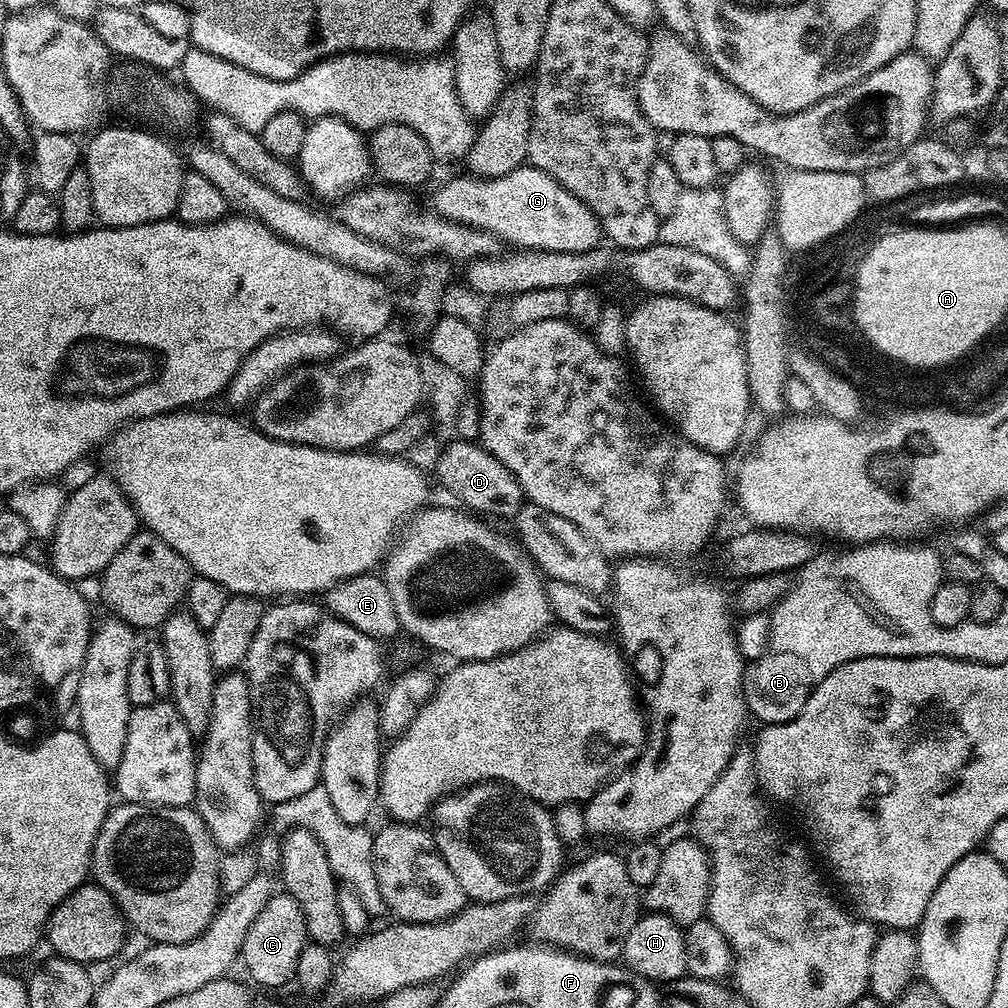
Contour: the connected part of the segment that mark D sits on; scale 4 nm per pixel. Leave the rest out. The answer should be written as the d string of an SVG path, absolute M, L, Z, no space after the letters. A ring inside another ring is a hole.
M459 438L453 441L453 444L448 444L441 450L440 457L436 460L436 476L445 490L458 500L457 503L473 513L513 517L524 499L521 487L510 470L479 443Z

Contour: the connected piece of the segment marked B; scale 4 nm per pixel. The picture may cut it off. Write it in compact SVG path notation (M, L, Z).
M766 652L766 655L750 660L743 674L743 696L745 709L760 720L760 724L785 724L797 717L806 704L806 698L814 687L814 677L803 665L802 658L789 652Z

